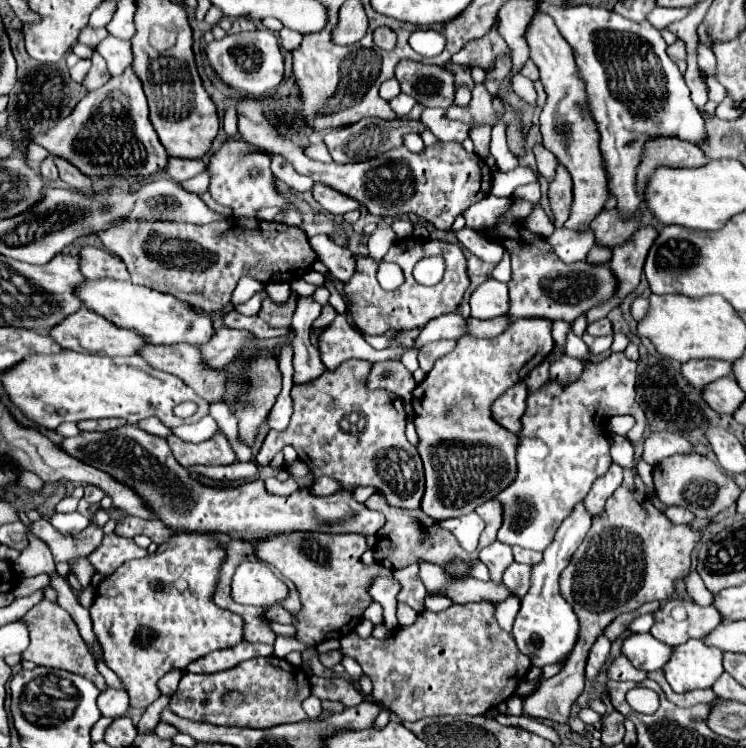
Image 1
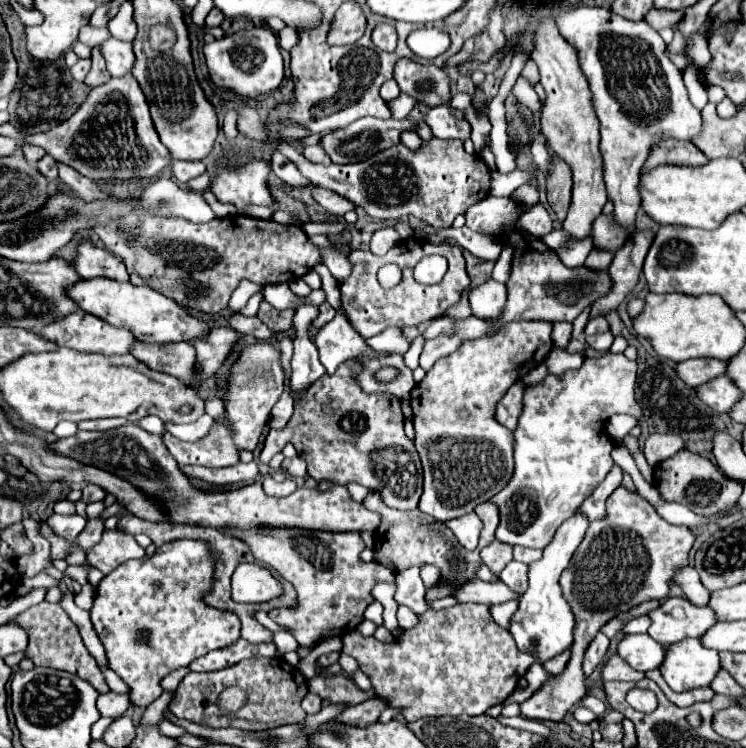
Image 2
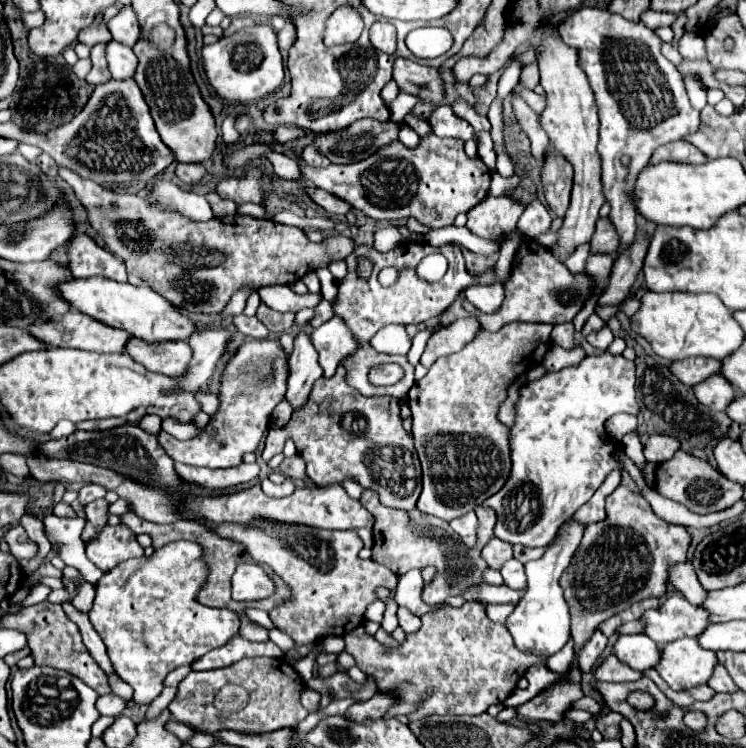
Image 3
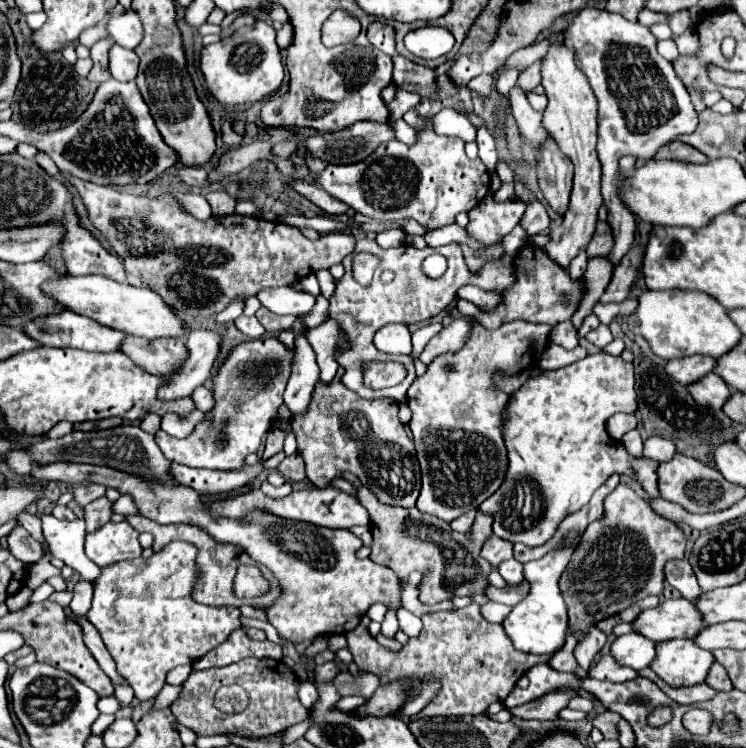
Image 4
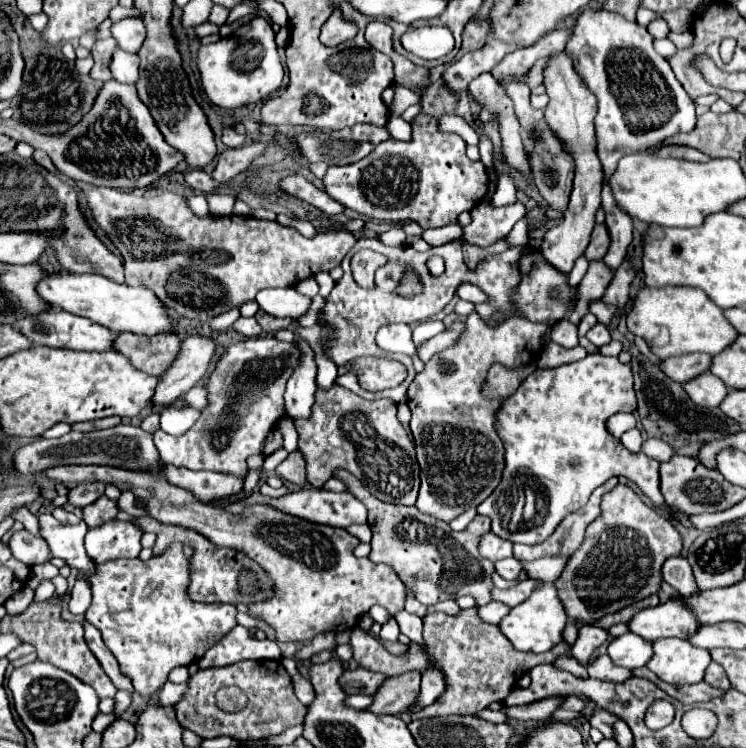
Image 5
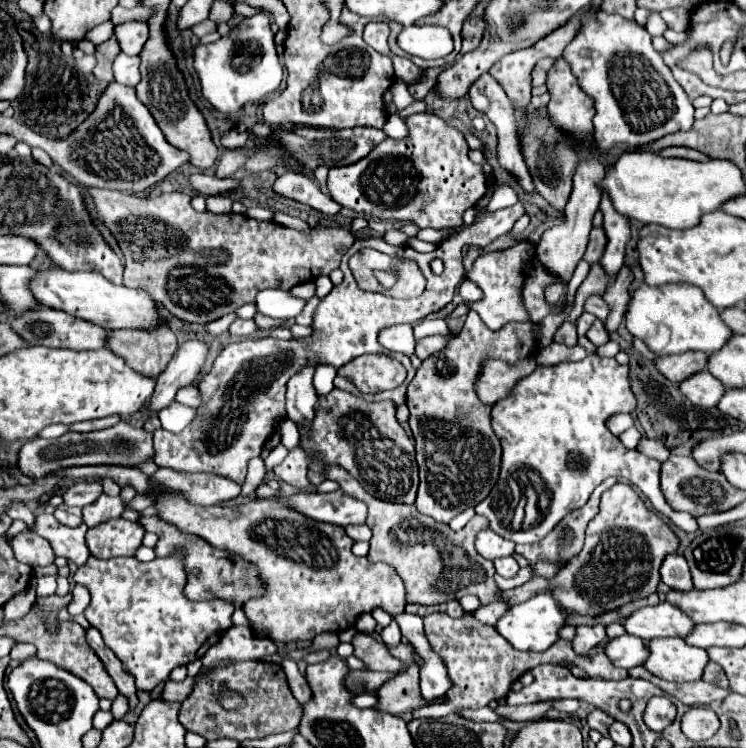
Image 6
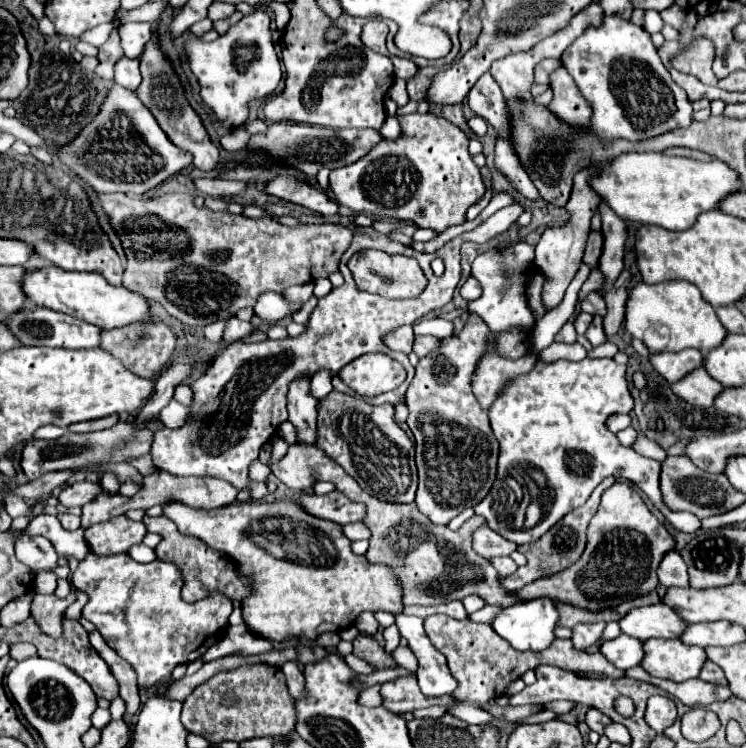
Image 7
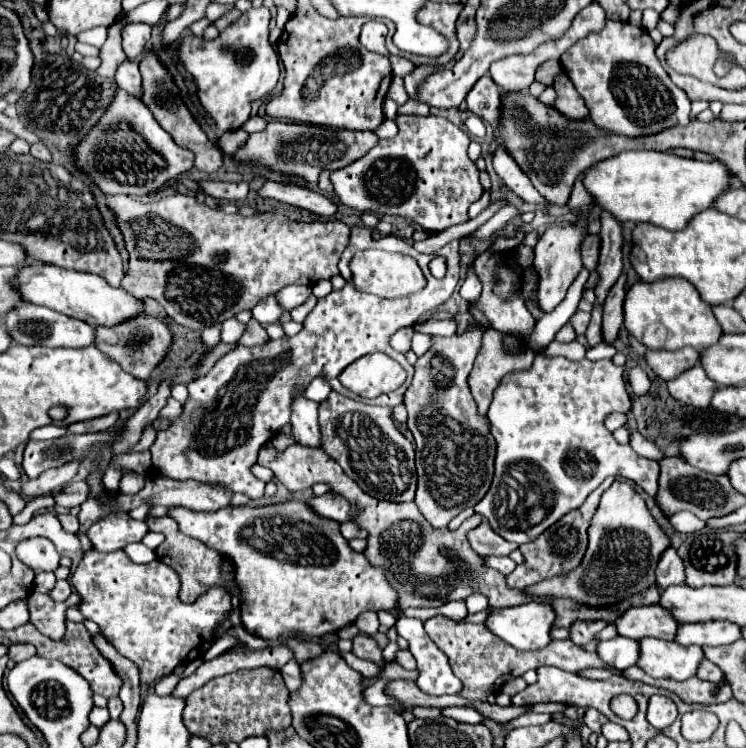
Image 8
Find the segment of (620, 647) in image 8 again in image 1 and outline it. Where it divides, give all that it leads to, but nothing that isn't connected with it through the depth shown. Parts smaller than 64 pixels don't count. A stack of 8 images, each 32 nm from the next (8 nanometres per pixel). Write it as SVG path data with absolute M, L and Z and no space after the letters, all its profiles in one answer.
M650 632L646 634L632 634L622 644L622 654L630 658L630 662L636 668L642 668L644 672L650 670L662 670L666 662L670 660L674 648L656 640Z

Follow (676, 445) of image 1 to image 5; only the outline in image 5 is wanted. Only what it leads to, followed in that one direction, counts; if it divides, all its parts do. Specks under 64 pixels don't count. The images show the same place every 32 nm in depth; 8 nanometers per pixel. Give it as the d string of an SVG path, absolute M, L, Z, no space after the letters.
M648 438L648 440L644 440L644 444L642 444L642 452L644 452L648 458L654 458L654 460L658 460L658 462L666 462L666 460L672 458L674 448L672 448L672 444L668 444L668 442L660 440L660 438Z

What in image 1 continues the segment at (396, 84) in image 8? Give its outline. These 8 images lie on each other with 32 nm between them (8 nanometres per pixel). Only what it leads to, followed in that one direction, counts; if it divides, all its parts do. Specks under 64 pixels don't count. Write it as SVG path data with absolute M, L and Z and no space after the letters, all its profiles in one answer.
M400 92L396 98L392 98L392 100L390 100L390 106L392 106L392 110L396 112L396 116L398 116L398 118L408 116L408 112L412 110L412 106L414 106L414 104L416 104L416 100L414 100L412 96L404 94L404 92Z

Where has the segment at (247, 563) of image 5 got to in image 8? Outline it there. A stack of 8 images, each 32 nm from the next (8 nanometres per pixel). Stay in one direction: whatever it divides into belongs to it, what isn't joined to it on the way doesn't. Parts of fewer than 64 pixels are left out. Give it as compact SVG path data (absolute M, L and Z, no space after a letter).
M148 516L144 522L148 524L150 532L162 532L166 536L164 542L158 546L156 554L158 554L160 560L164 560L166 564L170 564L180 574L180 582L182 582L180 600L182 602L194 602L202 592L210 590L212 586L222 586L224 590L240 596L240 588L238 588L238 584L236 584L234 578L232 578L232 586L230 588L222 580L222 570L220 570L220 566L224 562L222 554L214 552L212 548L208 548L206 544L202 544L200 540L194 540L194 538L184 536L182 532L178 532L178 524L174 524L174 520L170 520L168 516L164 516L164 518L152 518L152 516Z

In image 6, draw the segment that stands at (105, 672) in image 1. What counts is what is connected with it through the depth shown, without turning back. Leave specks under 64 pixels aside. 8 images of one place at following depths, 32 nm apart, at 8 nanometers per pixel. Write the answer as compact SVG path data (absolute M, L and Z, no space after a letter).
M118 694L118 696L114 698L114 704L112 704L112 714L114 714L114 718L122 718L122 716L128 712L128 708L130 708L128 698L126 698L124 694Z

